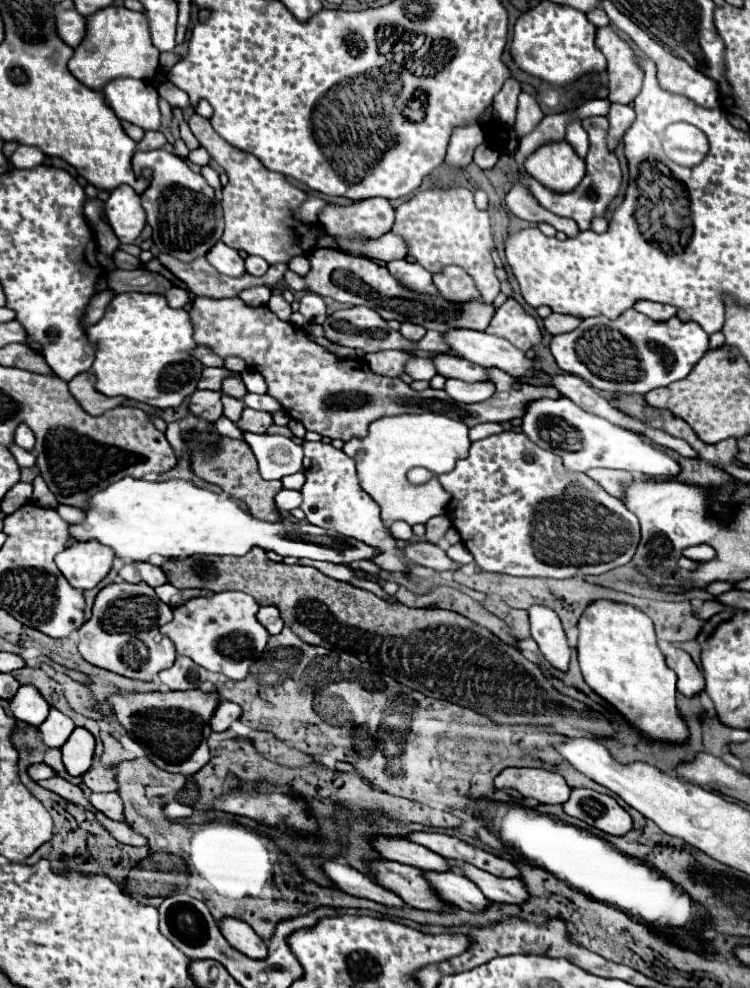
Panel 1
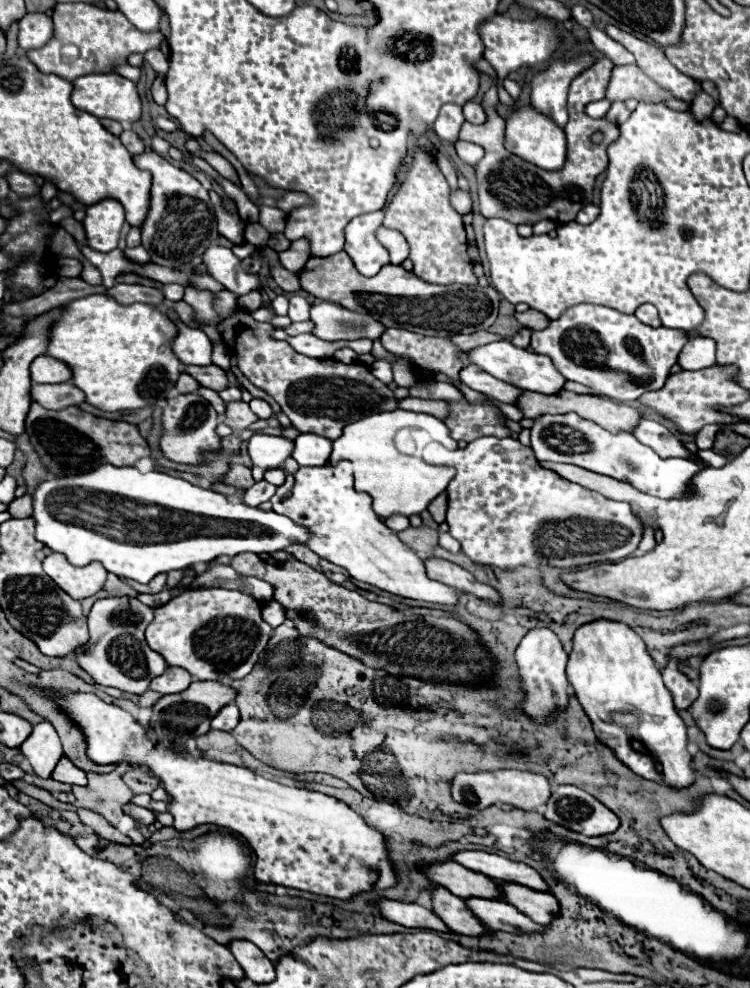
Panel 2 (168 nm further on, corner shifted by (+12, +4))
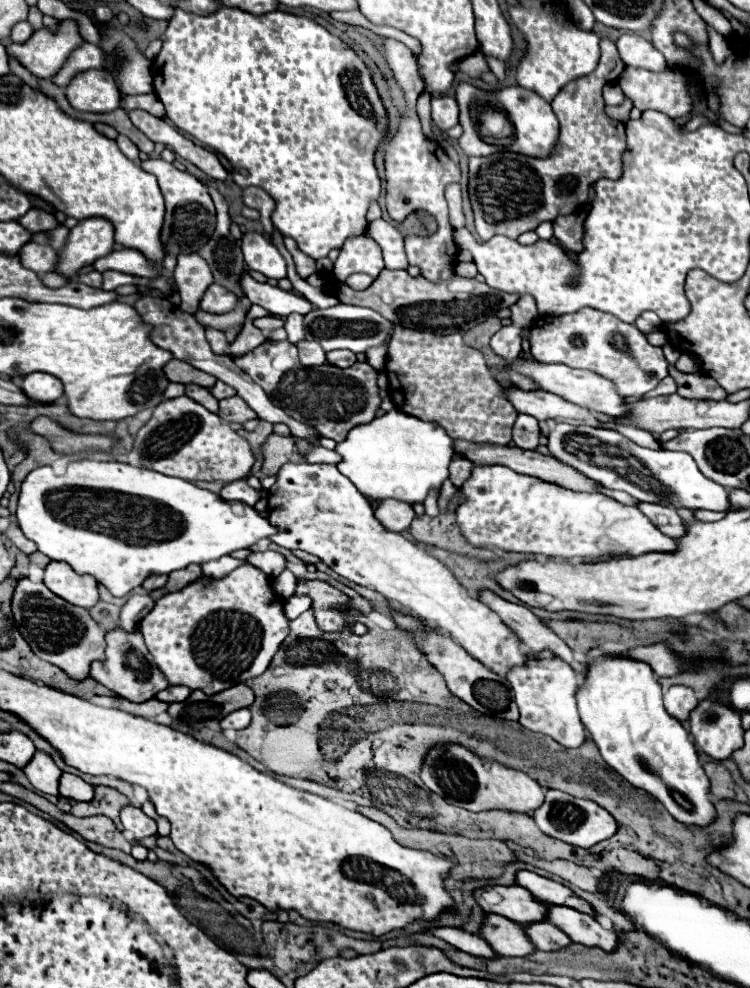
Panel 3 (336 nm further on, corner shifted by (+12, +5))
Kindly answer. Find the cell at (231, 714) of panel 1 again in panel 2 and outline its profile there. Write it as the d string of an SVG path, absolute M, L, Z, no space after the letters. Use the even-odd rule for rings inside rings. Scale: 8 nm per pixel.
M234 703L226 705L214 719L212 719L212 729L220 729L220 731L232 731L236 727L236 723L240 721L240 713L238 707Z

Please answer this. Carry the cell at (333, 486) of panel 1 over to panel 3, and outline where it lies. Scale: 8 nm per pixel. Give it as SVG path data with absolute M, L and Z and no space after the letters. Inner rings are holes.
M284 464L278 472L276 484L268 492L268 516L278 526L278 534L272 536L272 542L288 550L304 550L308 554L314 554L342 578L372 588L384 594L388 600L398 602L412 614L438 624L454 640L458 640L464 646L464 650L470 652L470 656L480 660L490 670L500 666L512 668L516 664L524 664L526 654L520 648L522 642L518 640L518 636L512 630L508 630L508 626L504 626L502 620L488 606L484 606L478 598L468 594L442 562L438 562L428 552L422 552L414 542L406 540L402 534L384 530L384 526L374 518L370 500L364 494L360 494L352 480L340 474L334 464Z

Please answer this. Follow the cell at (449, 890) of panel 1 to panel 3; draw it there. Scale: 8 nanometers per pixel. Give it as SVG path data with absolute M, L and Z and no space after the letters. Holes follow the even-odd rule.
M548 920L524 924L522 928L524 928L528 940L538 950L558 950L558 948L564 948L564 946L568 946L572 942L564 932L560 932L560 928L556 928Z

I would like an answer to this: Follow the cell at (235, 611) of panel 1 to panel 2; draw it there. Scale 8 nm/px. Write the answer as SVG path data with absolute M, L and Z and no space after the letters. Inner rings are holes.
M186 589L184 593L172 597L166 605L154 609L154 619L146 629L148 645L160 653L170 667L186 669L196 681L222 681L222 679L242 679L246 677L260 653L266 649L272 637L272 627L262 619L262 603L252 595L230 589Z

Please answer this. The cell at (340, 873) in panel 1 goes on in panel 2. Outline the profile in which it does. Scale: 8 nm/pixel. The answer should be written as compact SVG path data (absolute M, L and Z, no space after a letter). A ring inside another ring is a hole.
M382 899L380 911L388 921L394 921L410 929L430 929L430 931L450 933L450 929L444 925L444 921L440 921L440 917L436 917L436 913L420 907L418 903L398 903Z

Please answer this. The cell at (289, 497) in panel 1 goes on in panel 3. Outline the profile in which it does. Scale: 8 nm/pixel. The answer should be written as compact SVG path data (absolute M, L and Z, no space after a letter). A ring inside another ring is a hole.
M236 480L236 482L226 484L226 486L222 488L220 496L228 498L228 500L240 500L240 502L246 502L246 504L252 504L252 506L254 506L254 504L262 498L262 492L250 488L246 482L242 484L240 480Z

